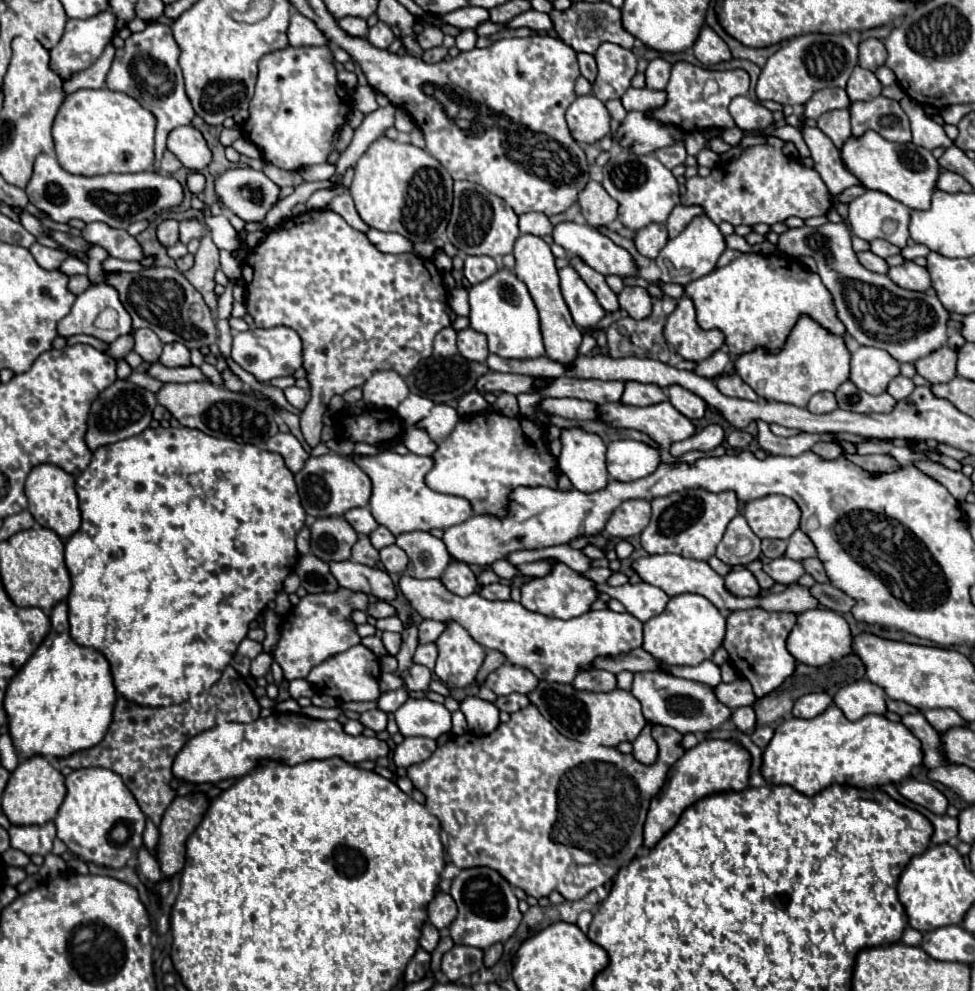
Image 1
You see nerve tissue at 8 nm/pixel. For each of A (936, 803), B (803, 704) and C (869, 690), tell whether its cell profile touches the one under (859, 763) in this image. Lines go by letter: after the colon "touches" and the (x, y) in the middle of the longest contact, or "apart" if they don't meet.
A: touches (903, 780)
B: touches (814, 716)
C: touches (857, 719)

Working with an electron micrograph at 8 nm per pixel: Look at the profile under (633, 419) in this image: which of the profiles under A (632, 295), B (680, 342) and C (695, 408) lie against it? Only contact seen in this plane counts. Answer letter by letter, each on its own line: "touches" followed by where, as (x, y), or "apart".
A: apart
B: apart
C: touches (679, 411)

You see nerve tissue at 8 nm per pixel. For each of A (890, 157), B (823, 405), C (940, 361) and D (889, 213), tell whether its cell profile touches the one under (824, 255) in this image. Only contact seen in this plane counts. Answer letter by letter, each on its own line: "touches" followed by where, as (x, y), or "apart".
A: apart
B: apart
C: touches (929, 353)
D: touches (850, 228)

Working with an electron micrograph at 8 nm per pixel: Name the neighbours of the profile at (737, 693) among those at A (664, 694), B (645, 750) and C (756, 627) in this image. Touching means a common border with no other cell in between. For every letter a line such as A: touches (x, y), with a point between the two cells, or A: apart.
A: touches (720, 701)
B: apart
C: touches (750, 684)

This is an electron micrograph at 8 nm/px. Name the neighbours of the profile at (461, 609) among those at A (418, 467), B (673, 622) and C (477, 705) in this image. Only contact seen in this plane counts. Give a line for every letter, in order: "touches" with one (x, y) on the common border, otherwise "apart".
A: apart
B: touches (642, 635)
C: apart

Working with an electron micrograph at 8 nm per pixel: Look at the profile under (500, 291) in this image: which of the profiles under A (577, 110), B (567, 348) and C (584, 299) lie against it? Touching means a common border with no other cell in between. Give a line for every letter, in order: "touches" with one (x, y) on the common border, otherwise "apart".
A: apart
B: touches (536, 309)
C: apart

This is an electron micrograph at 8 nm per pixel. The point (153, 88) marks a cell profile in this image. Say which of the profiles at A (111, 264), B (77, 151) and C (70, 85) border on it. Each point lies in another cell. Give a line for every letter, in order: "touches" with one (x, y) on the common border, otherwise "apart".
A: apart
B: touches (142, 107)
C: touches (109, 68)

